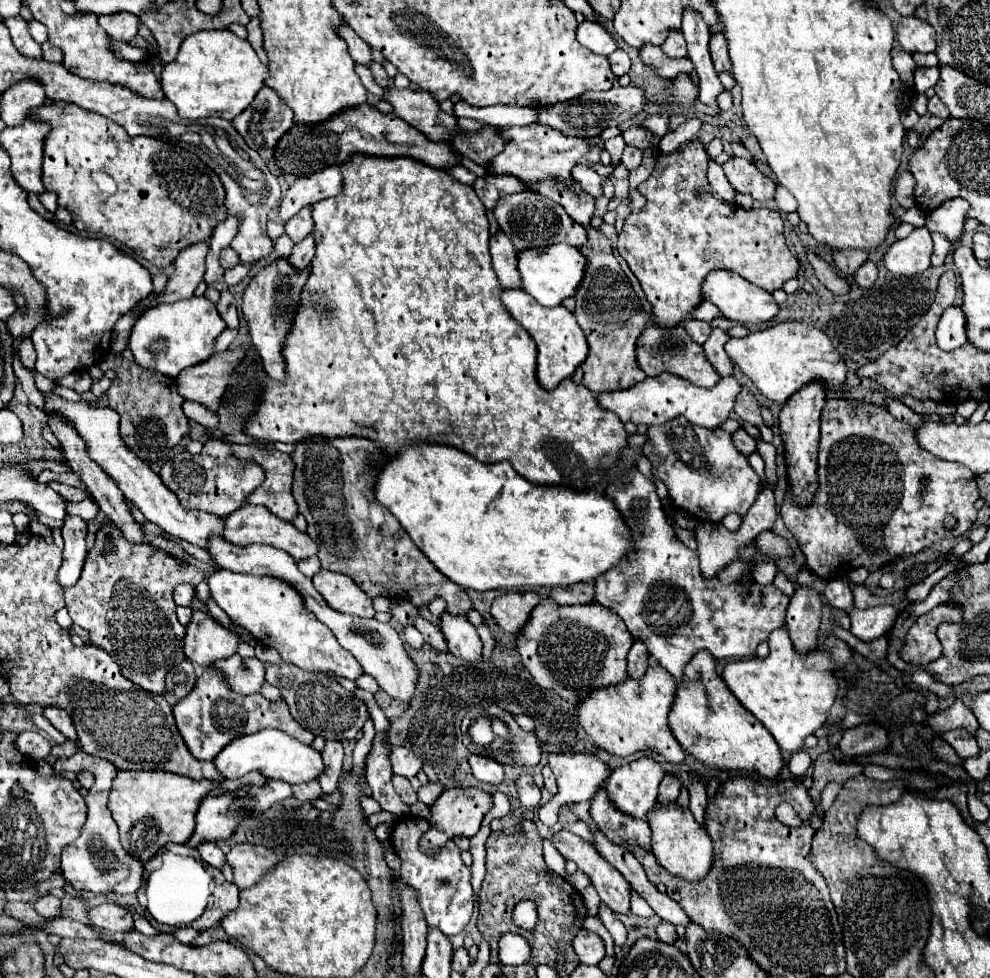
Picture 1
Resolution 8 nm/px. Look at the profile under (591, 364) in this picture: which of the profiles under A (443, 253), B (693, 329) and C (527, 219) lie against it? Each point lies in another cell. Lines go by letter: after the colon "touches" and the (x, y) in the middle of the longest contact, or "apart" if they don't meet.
A: touches (582, 385)
B: apart
C: touches (587, 236)

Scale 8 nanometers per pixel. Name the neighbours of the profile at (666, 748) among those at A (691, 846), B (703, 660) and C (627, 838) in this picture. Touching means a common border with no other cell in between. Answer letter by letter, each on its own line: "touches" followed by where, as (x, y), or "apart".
A: apart
B: touches (668, 722)
C: apart

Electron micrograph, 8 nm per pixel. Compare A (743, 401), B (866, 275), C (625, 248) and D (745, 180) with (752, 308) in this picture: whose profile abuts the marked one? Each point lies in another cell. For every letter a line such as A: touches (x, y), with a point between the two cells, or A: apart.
A: apart
B: apart
C: touches (738, 275)
D: apart

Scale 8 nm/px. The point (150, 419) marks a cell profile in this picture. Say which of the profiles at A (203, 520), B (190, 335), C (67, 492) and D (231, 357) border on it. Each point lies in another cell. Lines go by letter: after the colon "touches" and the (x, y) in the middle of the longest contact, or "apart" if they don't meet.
A: touches (122, 438)
B: touches (148, 368)
C: apart
D: touches (179, 391)

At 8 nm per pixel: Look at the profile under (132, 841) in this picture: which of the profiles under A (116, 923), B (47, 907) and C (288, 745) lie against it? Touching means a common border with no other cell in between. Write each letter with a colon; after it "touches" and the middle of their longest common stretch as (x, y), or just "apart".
A: apart
B: apart
C: touches (247, 773)

